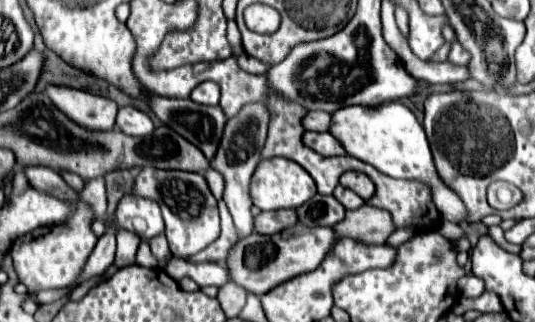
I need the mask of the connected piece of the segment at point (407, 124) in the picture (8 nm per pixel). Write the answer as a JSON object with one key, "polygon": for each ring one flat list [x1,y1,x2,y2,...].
{"polygon":[[392,101,378,107,354,105,354,107,338,109,332,115,328,133,338,139,338,143,344,147,348,155,362,159,364,163,370,163,372,167,376,167,386,175,394,179,416,179,416,181,428,183,432,187,434,203,446,221,462,223,464,217,468,217,468,211,462,199,452,189,448,189,436,173,424,127,416,121,414,113,402,103]]}

